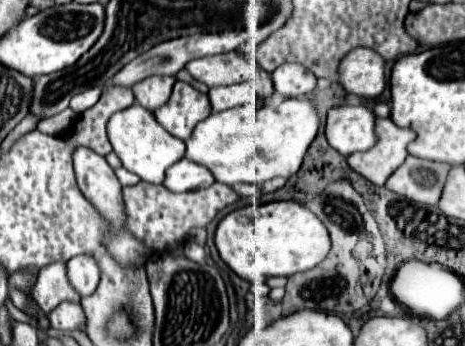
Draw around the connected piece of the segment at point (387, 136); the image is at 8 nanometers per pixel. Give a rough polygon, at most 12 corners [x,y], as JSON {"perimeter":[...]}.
{"perimeter":[[376,119],[378,143],[346,161],[372,185],[384,185],[408,155],[416,133]]}

